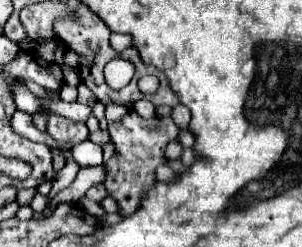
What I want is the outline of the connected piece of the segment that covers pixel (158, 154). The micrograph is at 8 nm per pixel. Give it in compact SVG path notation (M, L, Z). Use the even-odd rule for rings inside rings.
M125 114L121 120L117 122L111 122L109 124L109 138L111 142L115 142L115 160L117 164L121 166L117 172L113 170L105 170L105 188L107 188L107 194L119 204L119 216L131 216L137 208L139 208L139 200L141 200L141 194L143 190L147 190L149 186L155 184L155 168L159 164L165 164L165 158L163 158L163 152L165 152L165 146L167 142L175 140L177 138L177 126L161 126L161 138L163 140L155 140L153 134L155 134L155 126L145 126L143 124L143 118L139 114Z

